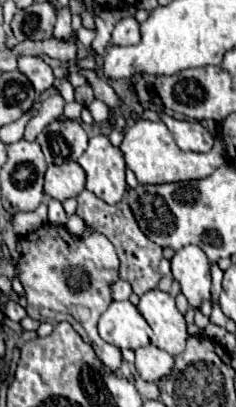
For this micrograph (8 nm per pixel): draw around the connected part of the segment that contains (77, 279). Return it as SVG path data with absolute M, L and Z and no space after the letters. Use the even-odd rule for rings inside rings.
M48 226L20 238L18 244L18 270L28 298L26 312L38 322L58 324L62 320L70 322L74 330L94 348L96 356L112 372L118 372L122 364L122 354L116 346L110 346L98 336L98 318L110 306L110 282L118 278L118 256L108 238L102 234L88 234L82 238L72 236L70 244L60 236L50 236Z

